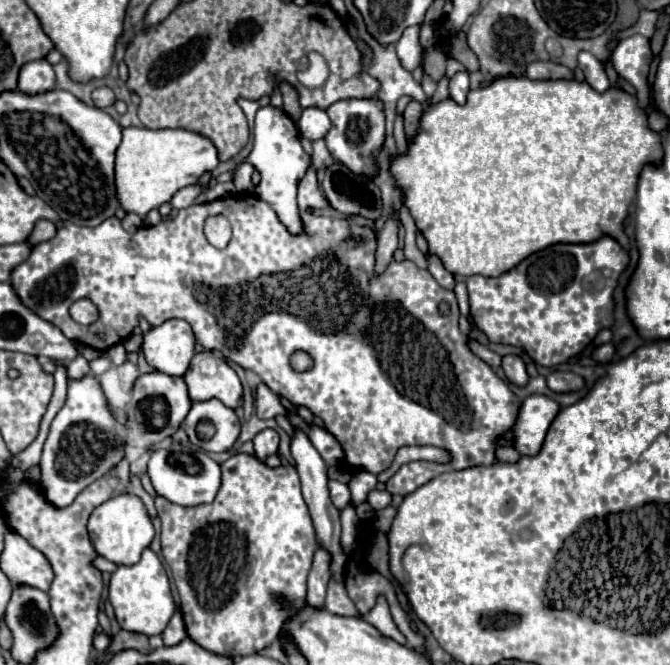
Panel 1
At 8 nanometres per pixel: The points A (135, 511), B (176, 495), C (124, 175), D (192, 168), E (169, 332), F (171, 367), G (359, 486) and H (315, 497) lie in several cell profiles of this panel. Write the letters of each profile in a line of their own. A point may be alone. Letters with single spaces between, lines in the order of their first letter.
A
B
C D
E F
G
H

